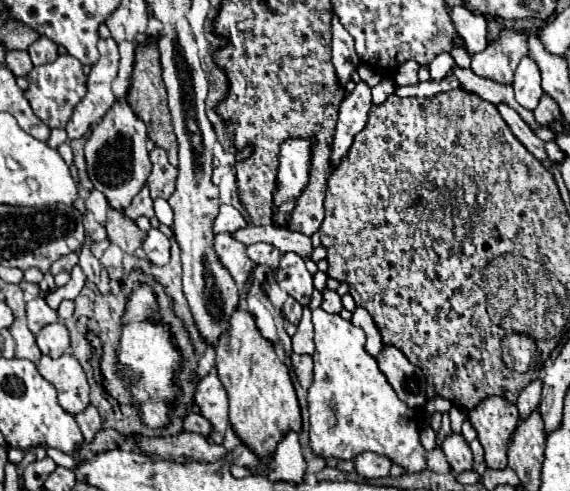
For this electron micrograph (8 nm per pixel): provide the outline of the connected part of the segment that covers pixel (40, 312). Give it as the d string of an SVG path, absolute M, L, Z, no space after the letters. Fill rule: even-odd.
M34 298L26 304L26 314L28 314L28 328L36 334L44 326L52 324L58 320L58 312L52 310L44 298Z

